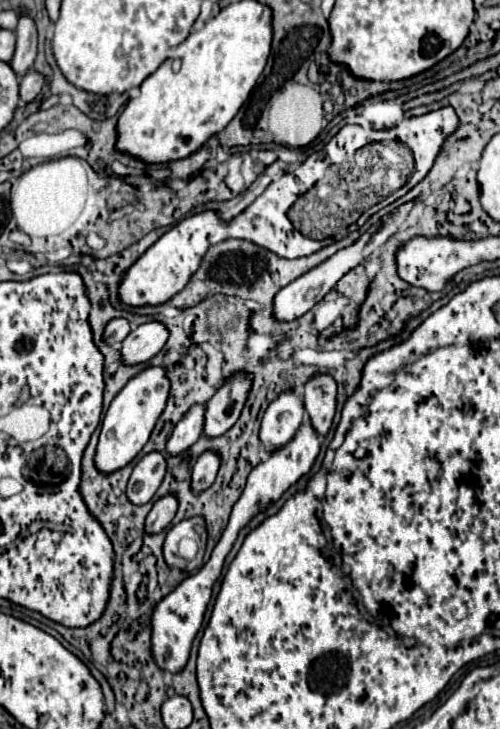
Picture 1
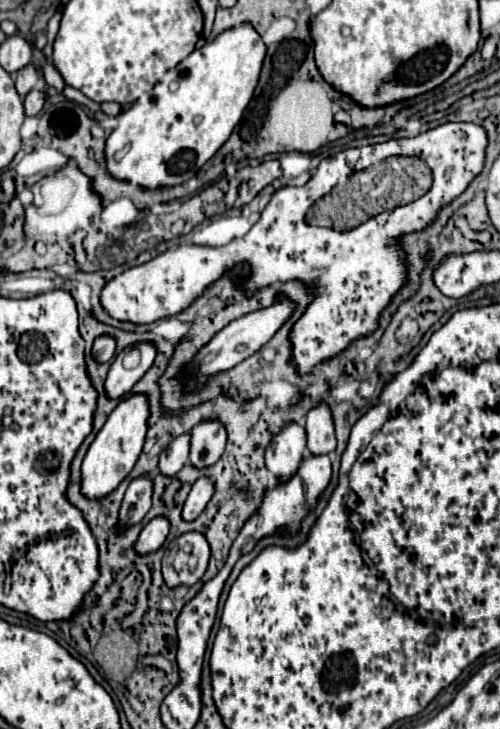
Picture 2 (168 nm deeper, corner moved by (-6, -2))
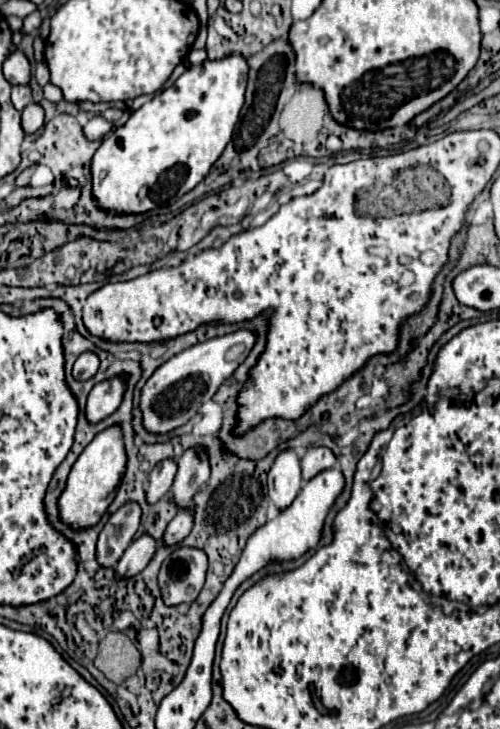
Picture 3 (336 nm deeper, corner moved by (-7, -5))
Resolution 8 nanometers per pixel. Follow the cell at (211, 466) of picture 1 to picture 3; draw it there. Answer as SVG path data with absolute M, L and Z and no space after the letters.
M183 510L177 512L177 516L169 522L165 534L163 534L163 544L165 546L175 546L179 542L183 542L183 538L189 536L191 532L191 510L187 510L187 514L183 514Z

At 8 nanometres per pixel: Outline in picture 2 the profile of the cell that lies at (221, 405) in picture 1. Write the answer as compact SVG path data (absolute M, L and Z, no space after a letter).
M206 419L192 429L190 463L194 467L208 467L216 463L226 445L226 427L216 419Z

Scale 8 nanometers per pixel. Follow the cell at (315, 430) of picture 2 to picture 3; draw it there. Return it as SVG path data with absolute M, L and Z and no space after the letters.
M309 448L301 460L301 472L303 472L303 480L311 480L315 478L319 472L329 470L337 464L337 458L333 456L333 452L329 448Z

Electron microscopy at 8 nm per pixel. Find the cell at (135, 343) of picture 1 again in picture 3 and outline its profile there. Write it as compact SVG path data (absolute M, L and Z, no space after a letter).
M111 378L105 382L99 382L93 386L93 390L87 396L87 404L85 404L85 418L89 424L97 424L103 418L111 416L123 398L125 392L125 378Z

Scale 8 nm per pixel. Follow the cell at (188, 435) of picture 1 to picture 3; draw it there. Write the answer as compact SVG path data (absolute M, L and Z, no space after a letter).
M167 460L167 462L159 462L159 466L153 468L153 472L149 474L149 488L147 488L147 502L155 504L159 502L167 490L171 488L171 482L175 478L175 460Z

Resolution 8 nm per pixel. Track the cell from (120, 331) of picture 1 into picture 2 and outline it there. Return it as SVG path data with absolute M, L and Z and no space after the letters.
M100 335L100 337L94 341L92 353L94 353L94 357L96 357L100 363L110 361L110 359L116 355L116 339L110 337L110 335Z

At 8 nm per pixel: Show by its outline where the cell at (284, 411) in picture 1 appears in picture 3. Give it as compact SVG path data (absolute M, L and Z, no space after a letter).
M285 450L277 456L269 470L269 500L277 510L285 510L297 498L303 486L301 466L295 450Z

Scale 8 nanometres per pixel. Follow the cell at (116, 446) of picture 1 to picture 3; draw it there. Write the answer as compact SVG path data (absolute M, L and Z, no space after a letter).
M111 426L111 430L103 430L103 434L97 434L91 440L91 444L81 452L81 456L77 458L77 462L69 472L65 490L57 500L59 520L73 530L85 530L95 526L101 520L101 516L107 512L109 504L117 494L117 486L125 474L125 464L127 456L123 450L123 440L119 430Z

